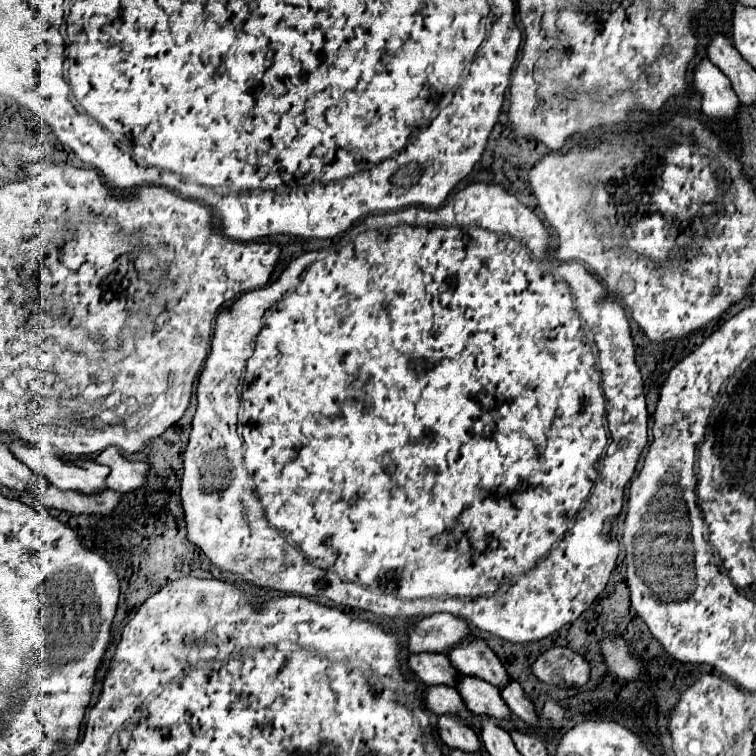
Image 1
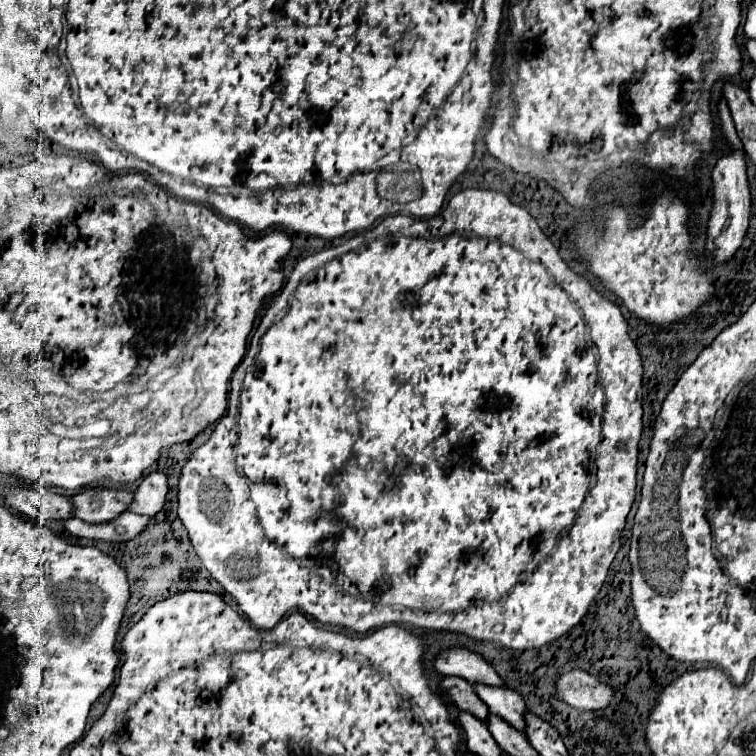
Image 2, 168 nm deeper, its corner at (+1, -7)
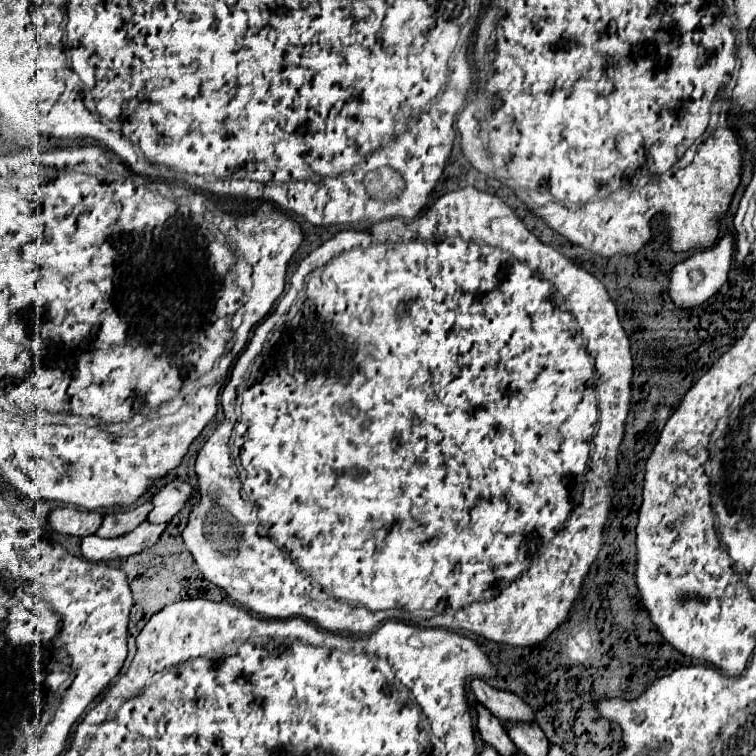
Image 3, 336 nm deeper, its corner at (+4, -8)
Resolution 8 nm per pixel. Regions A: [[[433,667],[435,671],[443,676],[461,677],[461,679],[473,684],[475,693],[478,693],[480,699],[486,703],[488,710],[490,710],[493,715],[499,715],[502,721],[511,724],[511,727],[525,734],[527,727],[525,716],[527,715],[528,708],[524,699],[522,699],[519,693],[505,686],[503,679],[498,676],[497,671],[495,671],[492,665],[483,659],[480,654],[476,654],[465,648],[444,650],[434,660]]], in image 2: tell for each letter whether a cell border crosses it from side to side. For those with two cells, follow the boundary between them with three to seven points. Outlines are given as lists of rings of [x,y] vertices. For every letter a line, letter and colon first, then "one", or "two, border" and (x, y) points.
A: two, border (473, 684), (481, 683), (490, 686), (504, 686)

